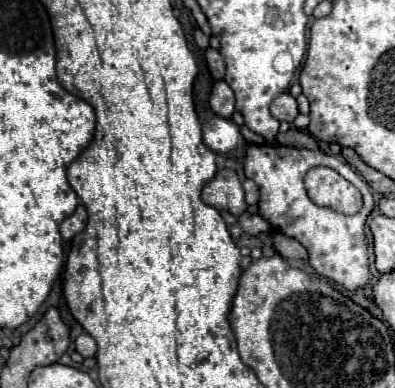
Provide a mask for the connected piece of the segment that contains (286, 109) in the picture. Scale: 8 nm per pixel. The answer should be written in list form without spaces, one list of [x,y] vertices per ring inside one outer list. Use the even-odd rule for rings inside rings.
[[[283,92],[281,96],[277,96],[277,98],[271,102],[271,114],[273,114],[279,122],[285,120],[285,122],[291,124],[291,122],[295,120],[295,116],[299,114],[295,98],[293,98],[289,92]]]

